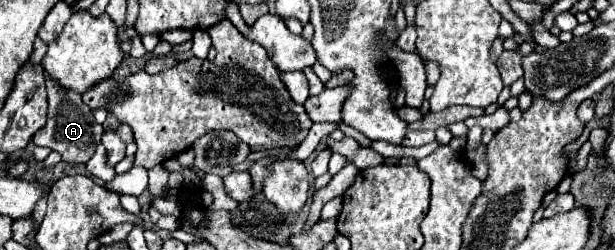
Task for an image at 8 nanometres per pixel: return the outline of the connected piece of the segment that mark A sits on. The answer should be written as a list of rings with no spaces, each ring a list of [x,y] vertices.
[[[45,75],[47,81],[47,97],[49,97],[49,113],[47,123],[33,135],[35,145],[49,147],[53,151],[59,151],[63,161],[69,163],[87,163],[95,151],[95,145],[99,143],[103,135],[103,127],[93,119],[93,111],[81,101],[81,93],[77,91],[65,91],[63,87],[57,87],[49,75]]]

